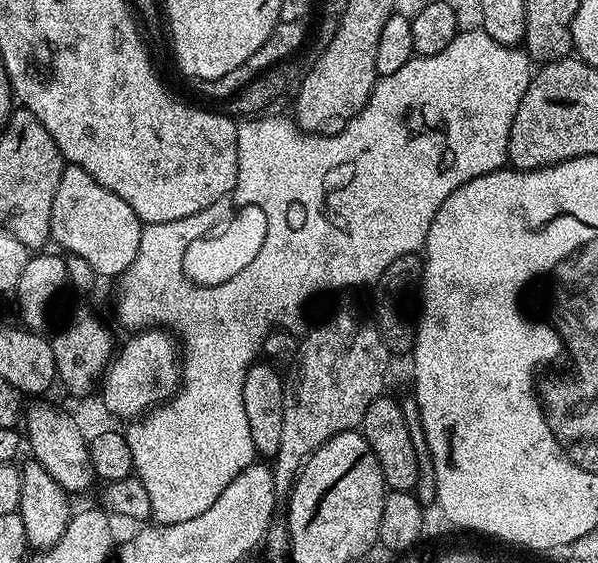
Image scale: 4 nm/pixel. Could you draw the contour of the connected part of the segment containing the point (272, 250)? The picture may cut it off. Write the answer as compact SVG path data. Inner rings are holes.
M482 29L460 30L459 34L453 37L453 41L449 41L449 45L441 49L441 53L413 57L408 63L401 65L397 73L376 78L369 101L357 117L347 122L345 129L329 135L308 135L300 129L298 123L278 114L242 120L238 124L237 133L237 181L231 192L209 205L209 209L193 213L193 217L181 217L181 221L149 223L144 226L137 257L118 280L119 296L115 299L115 315L121 326L131 327L130 329L170 329L181 344L179 390L166 403L132 422L128 426L131 428L126 428L125 431L129 449L133 453L134 474L141 481L141 485L145 485L149 493L152 516L160 524L189 521L187 515L191 518L197 517L195 511L205 513L203 507L209 509L207 503L213 505L211 495L215 495L215 475L219 475L219 467L231 467L231 471L235 471L235 467L245 470L250 463L256 462L257 452L253 437L249 433L249 421L245 418L243 386L248 369L260 358L266 335L276 325L280 328L294 328L294 323L303 319L303 306L314 295L319 295L322 291L339 291L342 287L359 287L362 283L374 284L383 276L385 269L389 269L389 265L397 261L397 257L422 252L427 245L429 225L433 225L433 217L437 217L437 209L441 209L445 197L461 189L461 185L473 181L473 177L500 170L507 163L507 146L513 117L517 117L517 105L521 105L521 97L525 97L525 89L529 89L532 74L533 60L522 46L501 45L501 41L493 41L493 37L489 37L489 33Z

